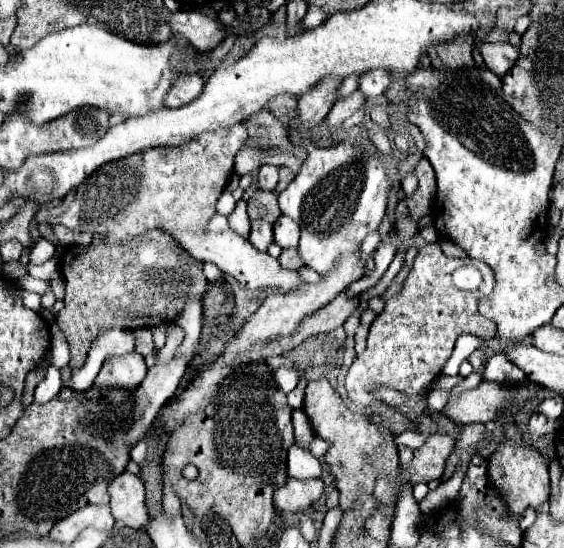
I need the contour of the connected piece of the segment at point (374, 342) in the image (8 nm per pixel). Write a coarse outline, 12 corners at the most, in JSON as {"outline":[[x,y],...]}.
{"outline":[[422,246],[386,300],[346,392],[428,392],[458,336],[496,324],[476,308],[488,264]]}

